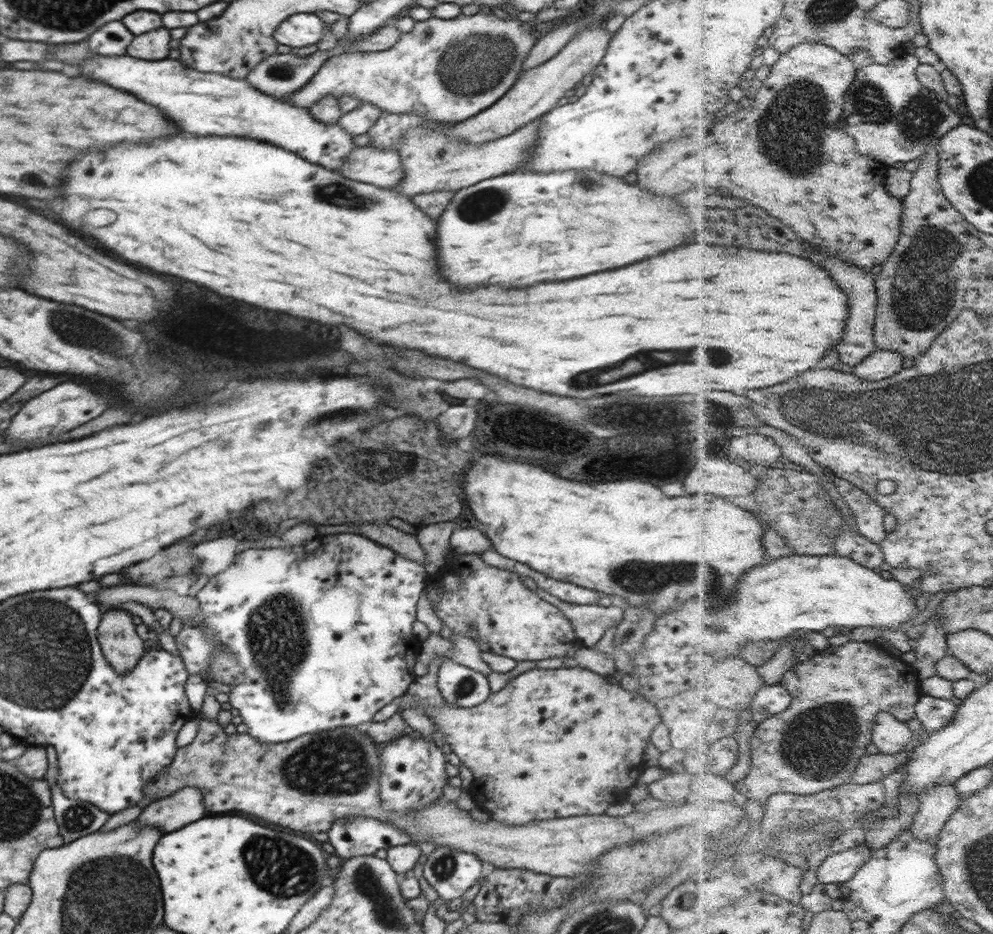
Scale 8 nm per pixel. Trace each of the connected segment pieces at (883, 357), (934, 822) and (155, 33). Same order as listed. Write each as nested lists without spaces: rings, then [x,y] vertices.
[[[879,349],[859,364],[854,373],[864,380],[881,382],[902,372],[906,368],[905,361],[901,352]]]
[[[942,783],[930,787],[922,802],[912,830],[920,840],[932,841],[942,835],[948,821],[960,810],[963,798],[956,784]]]
[[[166,28],[152,30],[144,36],[136,36],[128,46],[128,56],[142,60],[164,60],[170,52],[170,32]]]

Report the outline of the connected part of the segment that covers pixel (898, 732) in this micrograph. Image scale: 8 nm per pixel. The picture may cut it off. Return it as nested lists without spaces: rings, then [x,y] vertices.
[[[884,713],[879,716],[873,742],[878,746],[880,752],[895,755],[906,750],[915,736],[909,722],[899,720],[892,713]]]

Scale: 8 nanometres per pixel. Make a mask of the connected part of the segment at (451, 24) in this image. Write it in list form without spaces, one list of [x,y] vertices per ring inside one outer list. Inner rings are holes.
[[[482,11],[472,15],[460,13],[456,18],[448,20],[430,17],[428,20],[415,21],[414,28],[410,32],[402,33],[400,35],[399,42],[392,48],[376,52],[348,52],[339,54],[339,56],[331,56],[328,60],[326,60],[323,66],[316,71],[316,74],[307,82],[306,86],[299,88],[296,92],[293,92],[292,96],[284,97],[283,99],[280,98],[280,100],[287,101],[288,104],[295,105],[298,108],[309,109],[312,105],[316,105],[316,102],[320,101],[320,99],[328,95],[336,97],[336,99],[339,99],[343,95],[347,95],[360,100],[363,104],[372,104],[382,112],[398,115],[418,115],[428,119],[428,122],[438,122],[438,124],[458,124],[460,122],[464,122],[466,119],[470,119],[473,116],[478,115],[479,112],[487,110],[490,106],[492,106],[492,104],[496,104],[496,101],[506,95],[506,91],[516,82],[519,74],[523,71],[523,62],[526,60],[528,53],[531,51],[531,48],[536,41],[536,37],[530,33],[530,28],[525,27],[523,22],[519,19],[502,19],[493,13],[483,13]],[[468,84],[470,84],[470,88],[468,88],[468,90],[472,90],[472,88],[474,88],[476,92],[462,94],[462,92],[466,90],[466,86],[468,86]]]

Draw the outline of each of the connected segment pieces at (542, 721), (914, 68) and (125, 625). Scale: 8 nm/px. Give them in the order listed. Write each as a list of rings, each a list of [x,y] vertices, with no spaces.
[[[535,667],[510,680],[500,691],[491,692],[489,697],[478,706],[462,708],[448,702],[427,706],[427,704],[419,704],[419,702],[403,702],[403,697],[398,699],[402,701],[397,702],[400,709],[420,707],[422,712],[432,720],[437,729],[445,734],[445,743],[450,744],[452,753],[458,756],[459,760],[473,772],[473,777],[476,778],[478,794],[474,792],[472,796],[474,796],[474,801],[478,802],[478,806],[482,804],[480,808],[489,813],[492,820],[518,826],[532,820],[561,819],[582,815],[604,815],[610,805],[622,803],[625,800],[628,788],[637,784],[638,777],[644,772],[646,767],[643,756],[651,740],[651,734],[658,724],[668,721],[672,712],[662,706],[644,700],[634,691],[628,691],[628,688],[620,687],[620,683],[609,682],[607,678],[609,677],[580,667],[558,669]]]
[[[916,54],[898,57],[892,64],[876,63],[857,71],[855,83],[847,92],[847,106],[844,128],[857,140],[859,151],[866,156],[884,162],[890,168],[901,162],[908,164],[925,156],[928,149],[937,141],[962,125],[960,109],[950,106],[938,91],[926,85],[919,77],[922,62]]]
[[[118,608],[102,615],[97,626],[97,642],[104,658],[121,675],[136,668],[149,646],[138,636],[132,616]]]

